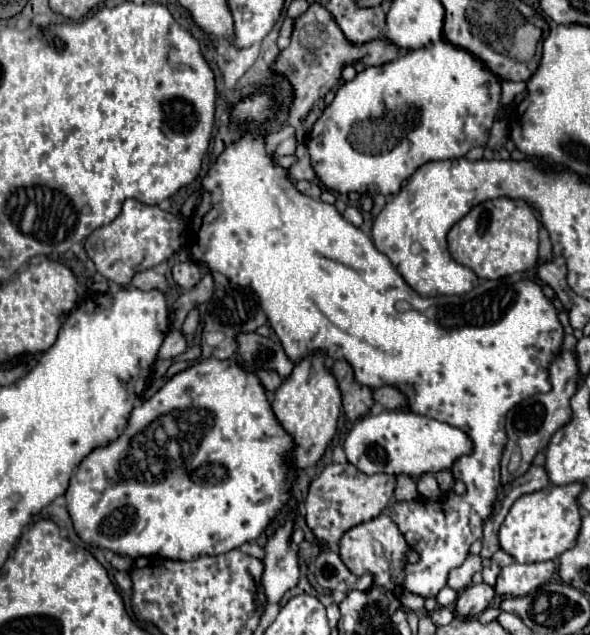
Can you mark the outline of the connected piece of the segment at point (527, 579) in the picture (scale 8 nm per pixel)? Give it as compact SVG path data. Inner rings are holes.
M541 561L541 563L511 563L501 569L495 593L505 597L525 597L539 585L547 583L555 571L555 561Z

